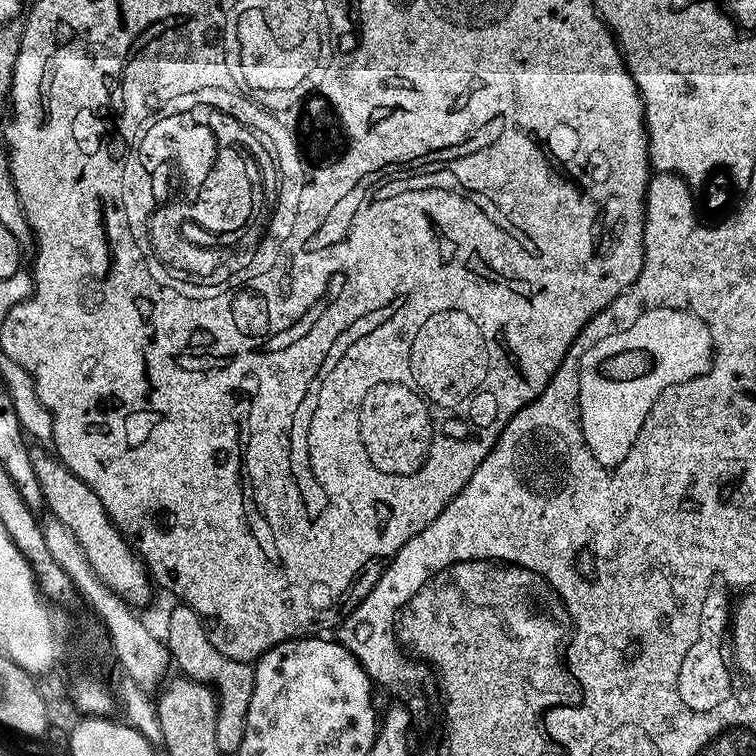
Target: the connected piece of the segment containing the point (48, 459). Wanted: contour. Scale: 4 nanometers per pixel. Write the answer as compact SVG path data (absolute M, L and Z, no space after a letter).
M44 446L29 447L30 463L34 465L34 475L38 478L38 486L44 495L44 508L53 517L64 523L73 532L74 538L81 544L95 574L114 592L120 595L125 603L131 606L144 604L152 596L154 581L144 567L143 560L136 555L131 544L114 526L114 522L106 514L98 494L82 482L55 455L50 454Z

